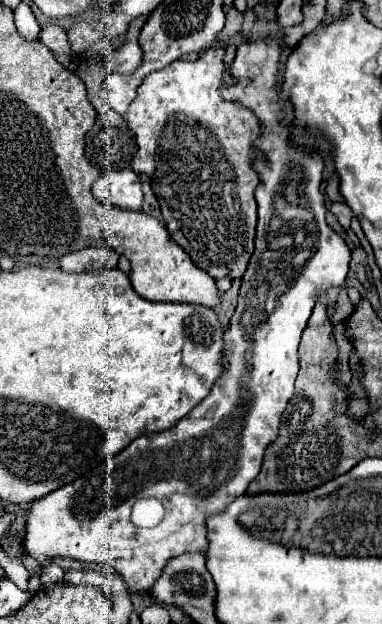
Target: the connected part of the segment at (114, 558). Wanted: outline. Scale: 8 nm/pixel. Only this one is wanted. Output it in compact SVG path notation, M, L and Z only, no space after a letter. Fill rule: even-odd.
M265 39L255 43L241 43L233 61L233 75L239 79L235 87L223 83L221 93L229 101L237 101L249 107L261 123L263 137L257 147L267 155L267 165L257 163L261 185L255 191L259 205L259 223L255 237L255 253L243 275L239 303L223 333L223 361L221 375L211 387L209 395L195 405L175 427L159 433L143 433L129 443L119 455L107 461L93 475L97 479L77 479L65 487L45 495L45 499L33 501L25 519L23 545L31 557L45 563L49 557L71 557L89 563L101 563L113 567L123 575L125 583L133 593L149 593L155 581L161 577L165 563L183 553L205 553L209 549L207 539L207 517L225 511L239 495L247 493L249 483L259 475L263 451L279 433L281 413L293 397L293 383L299 371L297 345L301 333L311 317L311 311L321 293L333 287L341 287L347 271L351 251L347 243L325 223L325 199L319 191L323 157L309 155L287 143L287 131L279 119L279 93L277 93L277 71L279 71L279 39ZM141 497L157 497L165 507L163 521L153 529L135 527L131 521L131 507Z

